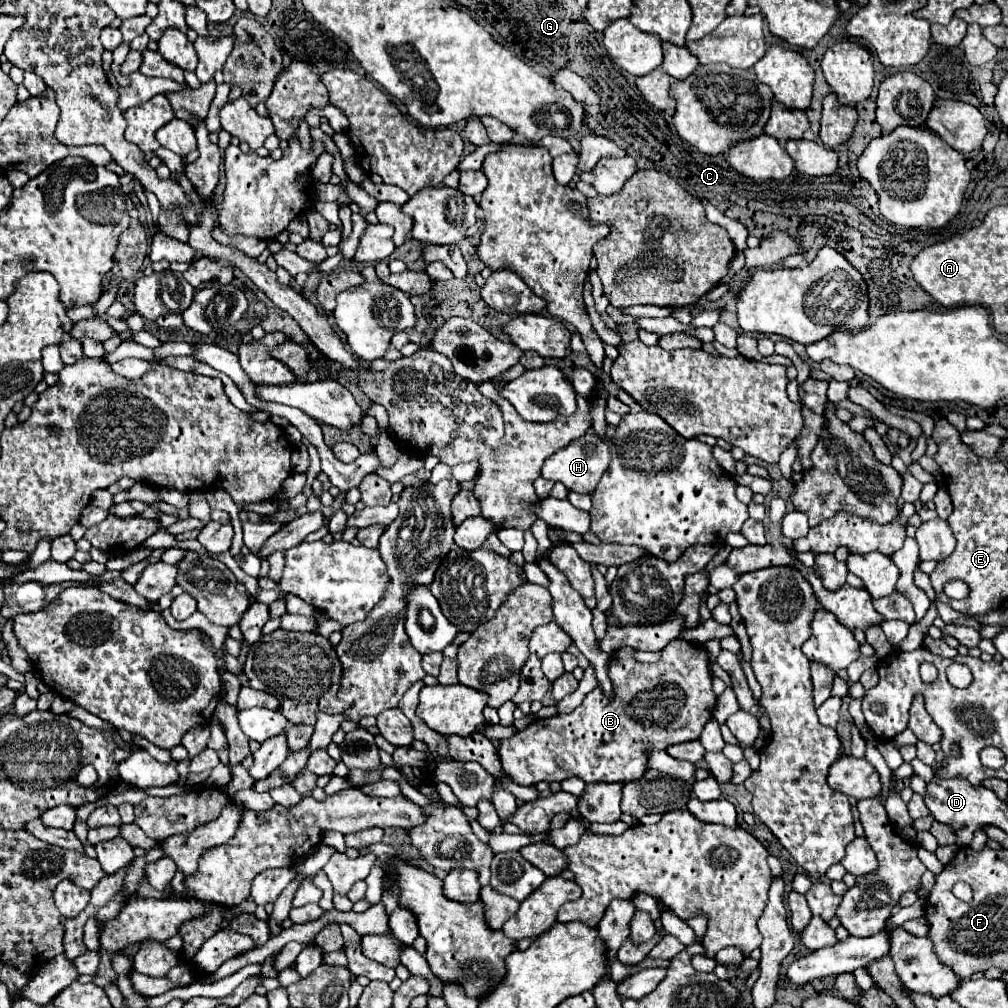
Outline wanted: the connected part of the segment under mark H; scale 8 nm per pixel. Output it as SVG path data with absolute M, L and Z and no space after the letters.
M608 424L606 426L606 436L598 436L594 430L588 430L584 436L572 440L566 448L560 452L554 452L544 460L542 466L542 476L552 482L562 482L568 490L580 492L580 494L592 494L594 488L598 486L602 474L608 470L608 464L612 460L612 448L614 448L614 436L616 436L616 426Z

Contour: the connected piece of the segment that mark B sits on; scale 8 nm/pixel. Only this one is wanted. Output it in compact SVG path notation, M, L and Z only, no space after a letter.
M672 640L662 648L662 656L654 664L636 660L634 648L620 648L612 654L608 676L614 696L608 700L604 690L596 686L584 702L570 714L556 714L546 720L534 720L528 728L516 732L508 740L498 740L496 750L502 760L502 768L514 778L516 784L534 786L538 782L562 782L570 776L582 778L586 784L598 782L634 782L640 780L648 768L652 750L666 750L668 746L696 740L704 724L712 718L716 706L716 694L712 690L710 656L702 644L688 640Z

